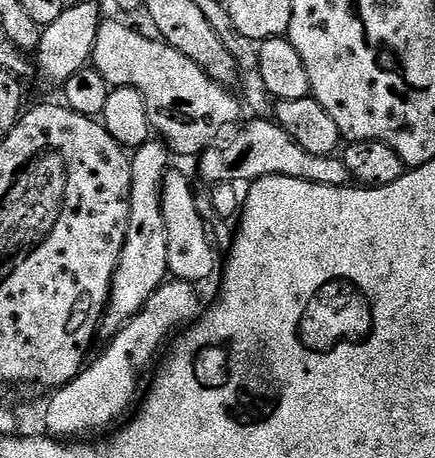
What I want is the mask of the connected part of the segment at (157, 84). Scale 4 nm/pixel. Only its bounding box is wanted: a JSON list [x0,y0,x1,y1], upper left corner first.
[92,18,243,157]

